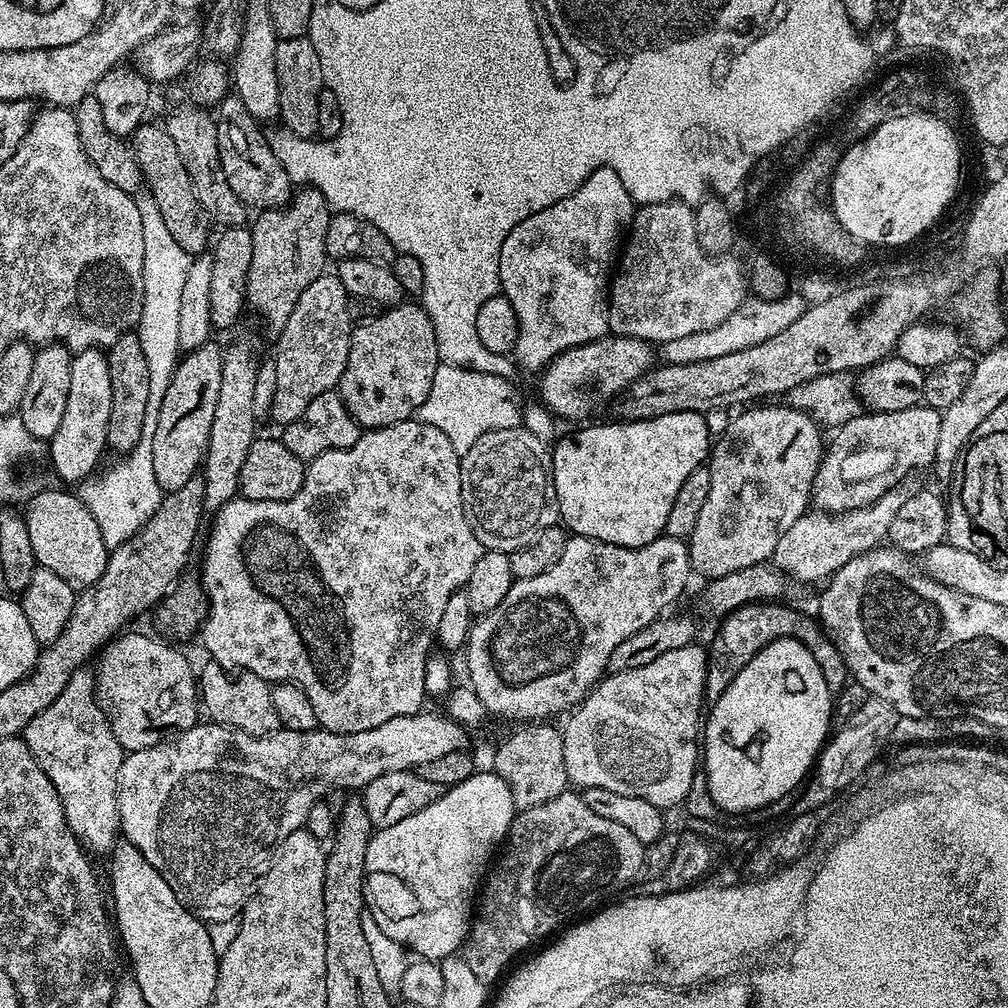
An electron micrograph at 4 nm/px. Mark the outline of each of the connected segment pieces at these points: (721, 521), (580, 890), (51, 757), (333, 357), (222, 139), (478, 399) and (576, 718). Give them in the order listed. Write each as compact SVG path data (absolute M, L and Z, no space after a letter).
M776 402L769 404L772 404L769 408L748 406L737 411L737 416L725 426L720 441L711 445L706 461L710 470L710 494L698 513L692 535L686 540L693 569L697 573L700 571L704 578L734 574L734 570L742 570L742 566L771 561L778 538L782 538L782 534L786 534L786 530L790 530L812 504L814 478L826 451L825 437L820 437L821 425L798 409L779 408Z
M572 790L558 794L558 798L550 798L550 802L542 802L542 806L517 811L508 839L482 884L482 895L462 949L466 966L470 966L478 982L492 986L496 979L499 981L509 971L508 963L519 952L526 951L531 944L539 945L543 936L551 937L569 922L591 913L597 906L615 897L619 888L628 888L645 871L645 847L638 838L634 838L634 834L630 834L630 830L626 830L626 826L594 814L594 810L586 806L583 795Z
M91 667L76 669L54 702L26 725L22 739L54 786L76 839L89 853L111 853L120 832L116 783L126 753L96 701L96 678Z
M334 274L314 278L302 298L294 302L294 314L278 333L276 344L276 373L278 386L274 386L274 402L270 419L277 426L294 422L302 416L302 410L318 398L318 394L333 391L339 385L352 341L354 323L347 313L348 292Z
M229 94L220 101L215 117L218 158L222 158L222 170L226 174L226 182L230 182L230 190L234 190L241 202L252 210L281 208L287 204L294 195L294 185L286 170L282 170L282 162L274 158L269 137L266 132L264 136L260 129L263 128L261 121L254 119L235 94Z
M442 362L438 370L434 370L434 383L430 385L430 394L426 394L426 402L422 402L419 419L442 430L442 434L450 438L450 446L463 454L474 446L474 442L478 442L478 438L482 438L482 434L521 427L522 403L512 389L512 382L507 376L486 374Z
M693 642L682 646L678 650L670 650L670 654L662 654L662 658L654 658L654 662L646 662L646 666L638 666L638 670L626 670L625 672L613 672L611 674L605 675L601 679L600 683L580 701L578 707L567 717L569 718L565 724L562 724L562 735L564 737L564 749L566 750L566 774L568 775L569 781L577 789L583 790L586 788L593 788L594 786L599 786L602 790L614 790L614 794L630 794L630 798L646 798L646 802L650 802L654 806L658 806L661 810L669 810L675 806L683 805L684 801L692 795L694 791L694 785L692 785L692 779L697 779L698 776L698 737L702 732L702 709L705 707L706 701L704 699L704 683L706 682L706 662L708 661L708 653L703 647L699 648L699 643Z

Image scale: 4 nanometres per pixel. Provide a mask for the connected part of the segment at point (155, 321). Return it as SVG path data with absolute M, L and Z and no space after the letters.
M155 202L138 203L138 214L142 214L142 314L138 325L138 335L142 352L146 356L150 368L149 401L146 402L145 420L142 426L142 437L131 453L120 458L113 468L99 473L100 480L89 478L79 485L78 495L94 514L94 522L98 522L98 530L102 530L102 542L111 550L122 546L130 538L134 538L146 526L146 522L158 510L162 493L154 478L154 458L152 457L152 435L158 422L160 407L164 401L166 390L172 384L172 375L181 355L178 342L179 312L182 299L182 285L186 282L186 274L190 271L193 257L189 256L174 237L158 210Z

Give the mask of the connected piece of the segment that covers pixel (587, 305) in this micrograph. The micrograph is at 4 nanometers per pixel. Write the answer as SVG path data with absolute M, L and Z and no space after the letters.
M599 168L562 202L530 214L526 222L518 222L500 251L500 292L514 306L518 314L518 342L514 353L517 365L539 373L558 354L586 342L594 342L609 335L608 289L626 229L634 215L634 201L622 186L622 178L609 168Z

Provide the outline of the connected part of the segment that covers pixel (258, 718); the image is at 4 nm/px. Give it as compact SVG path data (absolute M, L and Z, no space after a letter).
M209 659L207 663L198 668L198 700L203 711L204 708L208 711L207 719L211 723L236 728L251 736L269 736L280 731L269 681L258 678L258 674L223 668L217 660Z

